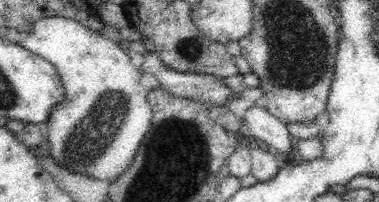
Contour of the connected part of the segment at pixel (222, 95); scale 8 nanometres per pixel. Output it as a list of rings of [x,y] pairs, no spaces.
[[[144,49],[143,54],[138,57],[138,66],[142,73],[151,72],[160,83],[159,87],[165,92],[182,99],[223,105],[234,93],[216,76],[204,73],[181,73],[165,67],[157,57],[157,53],[150,50]]]

